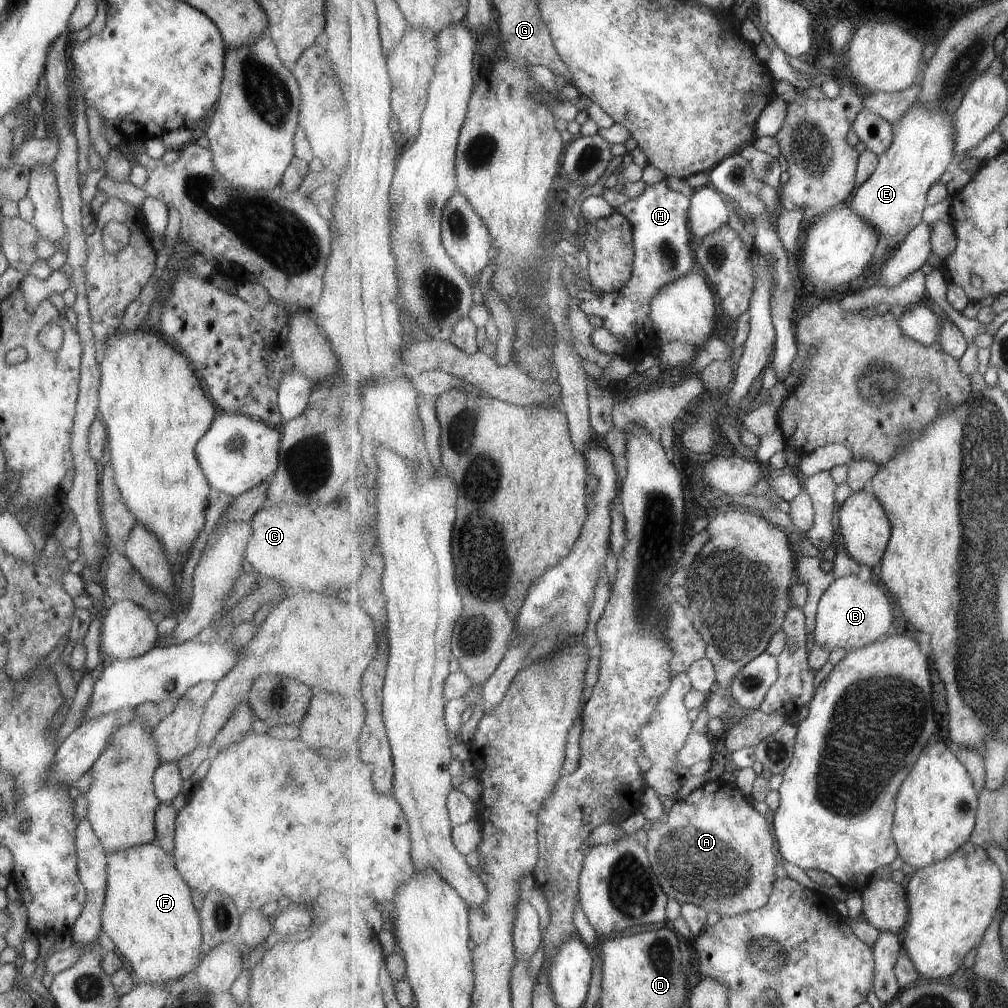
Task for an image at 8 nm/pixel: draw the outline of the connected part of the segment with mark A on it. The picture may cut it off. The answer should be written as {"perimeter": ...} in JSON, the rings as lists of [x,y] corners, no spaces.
{"perimeter":[[[722,778],[707,782],[685,799],[676,801],[667,822],[655,824],[648,832],[648,850],[654,870],[659,875],[670,898],[682,904],[690,902],[716,911],[722,917],[740,916],[764,908],[770,902],[778,876],[781,855],[778,840],[772,834],[772,824],[762,812],[754,807],[750,796],[735,783],[724,782]]]}

